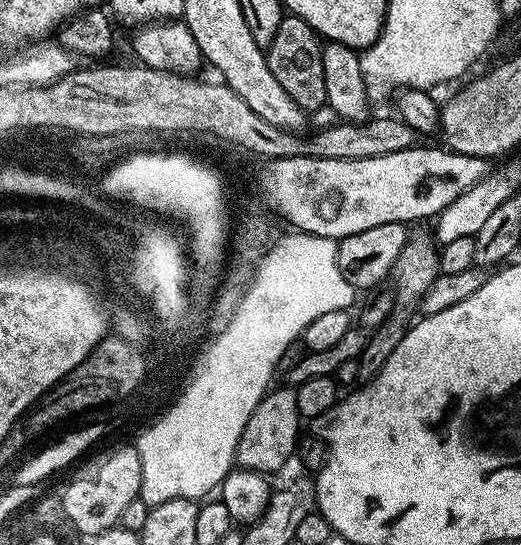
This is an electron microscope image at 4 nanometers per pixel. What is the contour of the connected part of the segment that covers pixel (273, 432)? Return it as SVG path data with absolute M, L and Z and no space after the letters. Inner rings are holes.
M274 386L266 391L265 396L259 401L255 413L251 413L251 417L237 442L237 457L235 460L237 467L246 467L252 471L270 473L269 471L279 470L292 455L294 458L299 447L299 436L302 434L303 420L299 413L296 390L292 386L284 386Z

